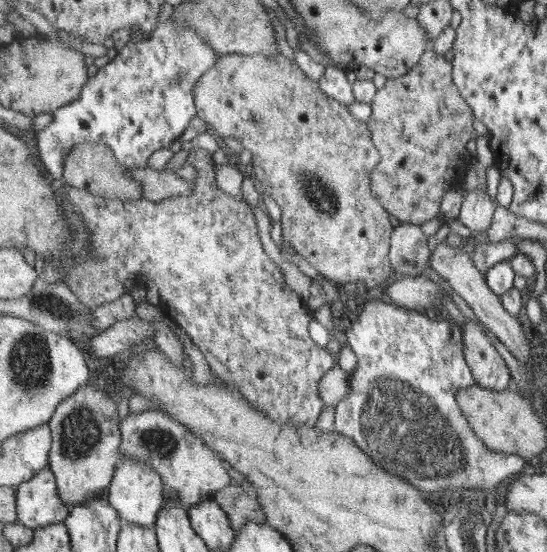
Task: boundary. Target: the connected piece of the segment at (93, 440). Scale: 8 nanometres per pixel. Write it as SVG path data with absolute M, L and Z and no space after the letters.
M98 377L58 405L49 422L53 447L48 468L57 477L59 493L66 505L74 507L94 497L106 496L121 460L121 424L118 404Z

